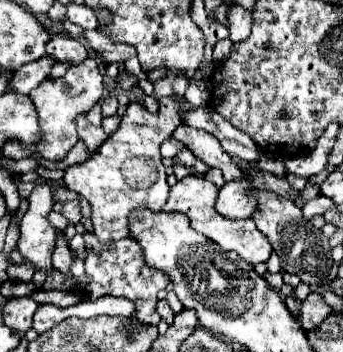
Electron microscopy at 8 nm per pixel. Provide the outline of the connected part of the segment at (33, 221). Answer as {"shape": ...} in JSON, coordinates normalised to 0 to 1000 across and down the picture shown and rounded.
{"shape":[[[137,520],[108,526],[85,560],[85,594],[61,622],[61,673],[50,707],[102,759],[149,764],[149,724],[160,702],[160,645],[137,628],[137,605],[155,594],[149,531]]]}

